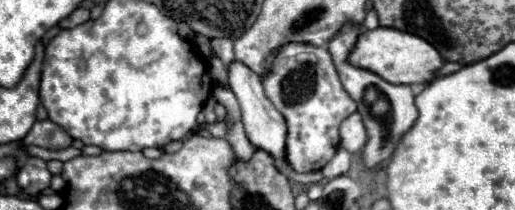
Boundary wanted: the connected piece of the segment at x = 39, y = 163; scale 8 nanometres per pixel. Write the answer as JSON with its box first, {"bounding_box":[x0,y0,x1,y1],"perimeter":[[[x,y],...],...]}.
{"bounding_box":[17,158,51,194],"perimeter":[[[29,158],[17,174],[17,182],[25,194],[39,194],[51,182],[51,172],[41,158]]]}

